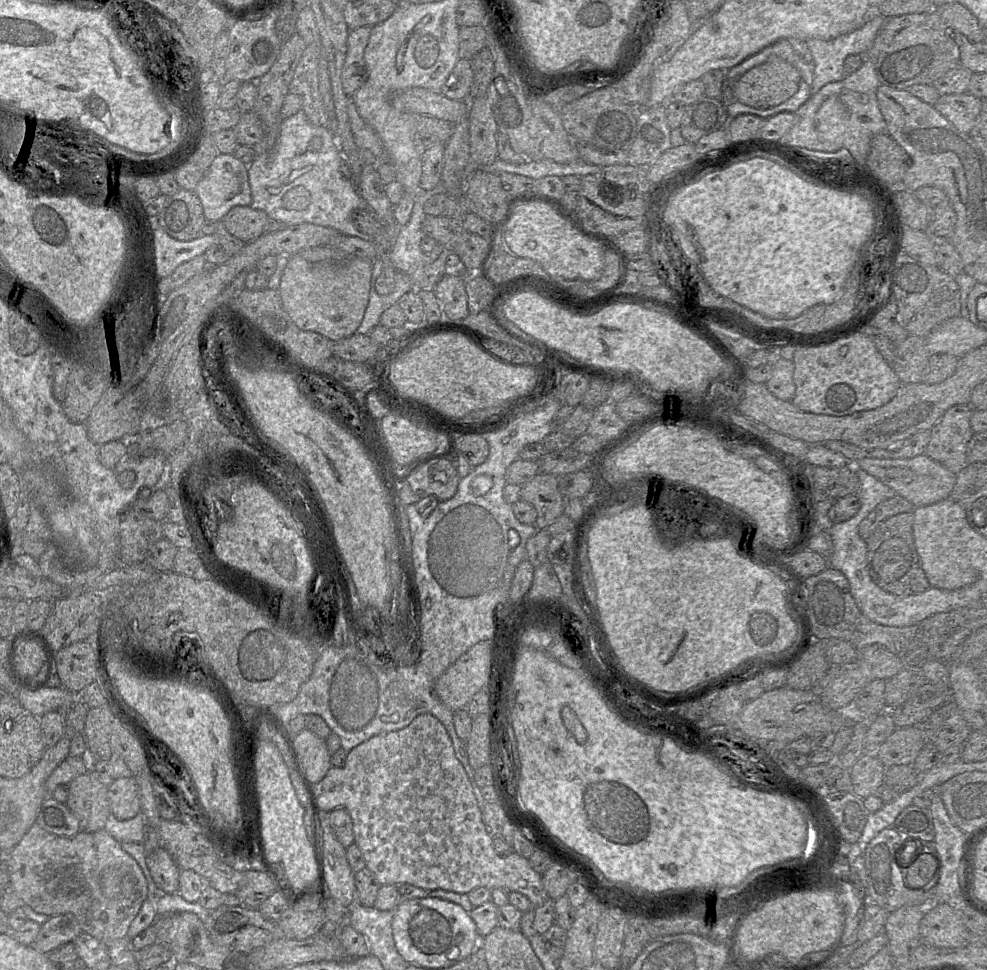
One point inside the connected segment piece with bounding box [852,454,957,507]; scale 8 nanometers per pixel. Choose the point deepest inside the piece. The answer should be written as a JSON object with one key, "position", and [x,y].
{"position":[921,480]}

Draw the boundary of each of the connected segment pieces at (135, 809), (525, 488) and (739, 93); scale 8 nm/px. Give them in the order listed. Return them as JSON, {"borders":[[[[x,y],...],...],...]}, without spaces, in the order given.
{"borders":[[[[134,776],[115,779],[108,786],[110,811],[119,820],[128,820],[141,812],[139,788]]],[[[538,473],[521,486],[521,499],[536,509],[535,526],[538,529],[546,529],[563,514],[563,496],[558,488],[557,476]]],[[[771,56],[766,62],[747,71],[735,84],[734,95],[743,106],[759,109],[758,117],[769,119],[776,112],[775,109],[781,103],[788,100],[798,89],[802,76],[799,70],[791,63]]]]}

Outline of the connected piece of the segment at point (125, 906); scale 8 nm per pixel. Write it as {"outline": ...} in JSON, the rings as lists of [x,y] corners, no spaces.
{"outline":[[[35,823],[15,847],[5,852],[4,862],[10,875],[10,887],[25,904],[49,917],[71,913],[83,932],[103,943],[127,937],[130,924],[149,896],[141,867],[105,829],[94,832],[80,830],[73,837],[61,837]]]}

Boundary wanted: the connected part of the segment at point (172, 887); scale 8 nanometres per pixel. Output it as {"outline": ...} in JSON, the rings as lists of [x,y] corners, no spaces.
{"outline":[[[160,847],[149,853],[146,857],[146,863],[159,889],[168,894],[178,892],[181,869],[165,847]]]}

